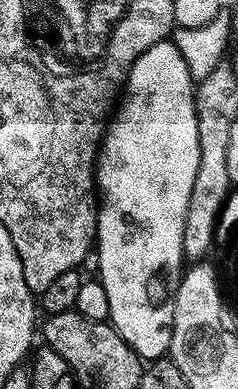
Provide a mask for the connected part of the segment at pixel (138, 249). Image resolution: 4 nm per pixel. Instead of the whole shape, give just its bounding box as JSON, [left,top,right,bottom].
[95,40,200,360]

